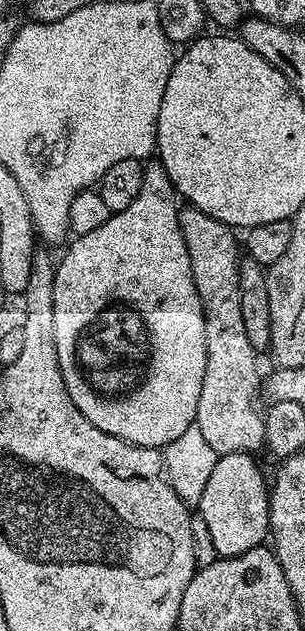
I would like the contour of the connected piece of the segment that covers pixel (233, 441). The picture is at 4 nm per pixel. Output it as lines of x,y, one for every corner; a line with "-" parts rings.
186,207
178,214
180,235
184,235
184,247
188,247
188,259
192,263
192,279
200,295
200,303
206,318
206,362
204,383
200,383
200,403
196,403
194,424
200,427
204,439
212,451
223,453
257,454
266,444
264,433
264,409
258,406
260,377
258,381
259,354
248,343
244,331
244,315
240,312
240,241
235,230
212,219
204,211

